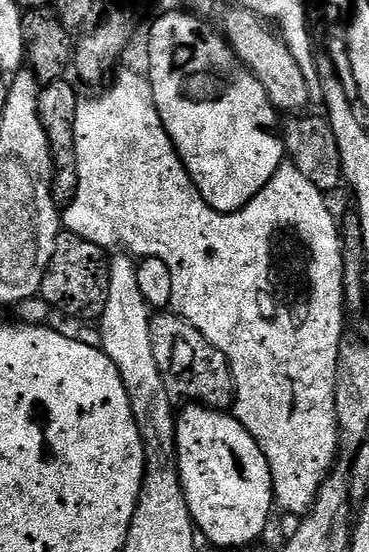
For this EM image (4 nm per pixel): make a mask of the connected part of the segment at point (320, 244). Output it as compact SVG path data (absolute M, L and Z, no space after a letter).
M122 71L103 88L105 91L101 95L96 95L93 99L81 98L76 110L74 145L76 146L78 185L71 205L63 208L63 226L67 230L73 231L78 237L86 237L86 241L94 241L94 245L99 247L120 248L127 254L140 259L166 261L166 269L170 269L170 277L174 281L171 310L186 321L190 321L190 325L194 325L194 329L198 329L198 333L202 333L202 337L206 337L206 341L210 341L210 345L214 345L224 354L230 365L234 384L234 414L236 419L248 430L250 437L254 437L254 441L258 441L258 445L270 465L272 497L275 506L279 510L281 507L282 510L289 511L290 514L296 515L295 517L303 517L312 510L312 502L316 500L320 487L337 462L340 450L340 430L334 407L334 389L336 388L336 362L342 338L340 311L342 312L344 298L344 259L340 255L338 219L332 216L332 211L328 208L327 201L324 200L327 199L325 192L319 191L304 174L298 173L298 169L290 161L281 163L280 168L274 173L274 177L270 177L270 181L262 189L262 193L258 193L258 197L251 199L242 210L227 215L206 205L202 193L198 193L194 181L188 176L188 170L184 168L184 163L178 157L178 153L162 125L162 117L158 117L152 87L147 78L141 72L139 75L136 71Z

